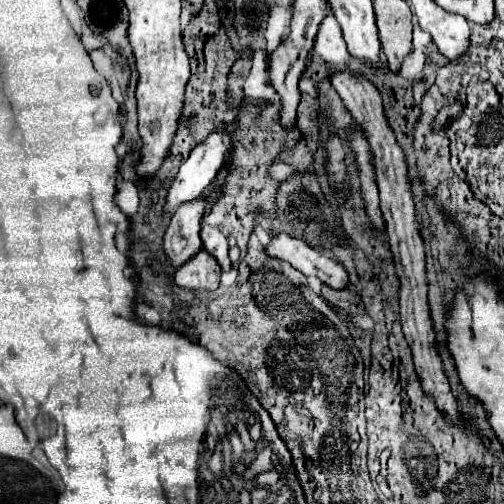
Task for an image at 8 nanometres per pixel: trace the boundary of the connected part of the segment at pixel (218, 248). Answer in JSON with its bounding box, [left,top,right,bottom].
[201,225,231,271]

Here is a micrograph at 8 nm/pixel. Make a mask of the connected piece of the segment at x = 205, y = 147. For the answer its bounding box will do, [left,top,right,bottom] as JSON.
[165,133,227,215]

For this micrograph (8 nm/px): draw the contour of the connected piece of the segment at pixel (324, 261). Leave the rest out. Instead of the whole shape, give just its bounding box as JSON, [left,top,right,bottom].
[267,235,351,289]

